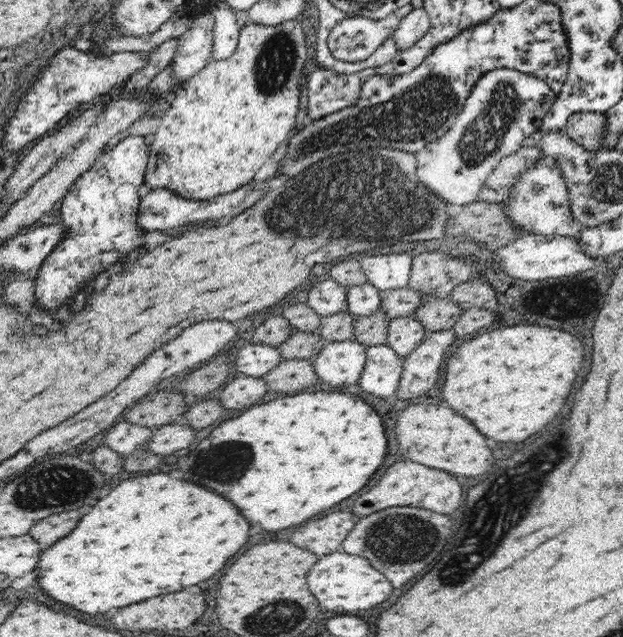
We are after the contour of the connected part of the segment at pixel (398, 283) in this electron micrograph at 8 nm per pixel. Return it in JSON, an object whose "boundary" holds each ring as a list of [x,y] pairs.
{"boundary":[[[385,253],[361,257],[361,273],[365,281],[381,291],[407,286],[411,275],[413,255]]]}

